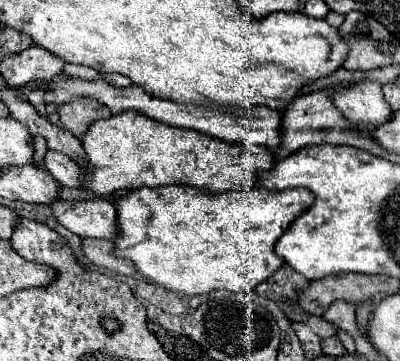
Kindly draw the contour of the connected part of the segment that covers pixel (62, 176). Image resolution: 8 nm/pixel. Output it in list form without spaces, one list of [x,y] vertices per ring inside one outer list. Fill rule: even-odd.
[[[46,150],[44,168],[64,186],[76,188],[76,162],[72,162],[72,158],[52,152],[52,150]]]

